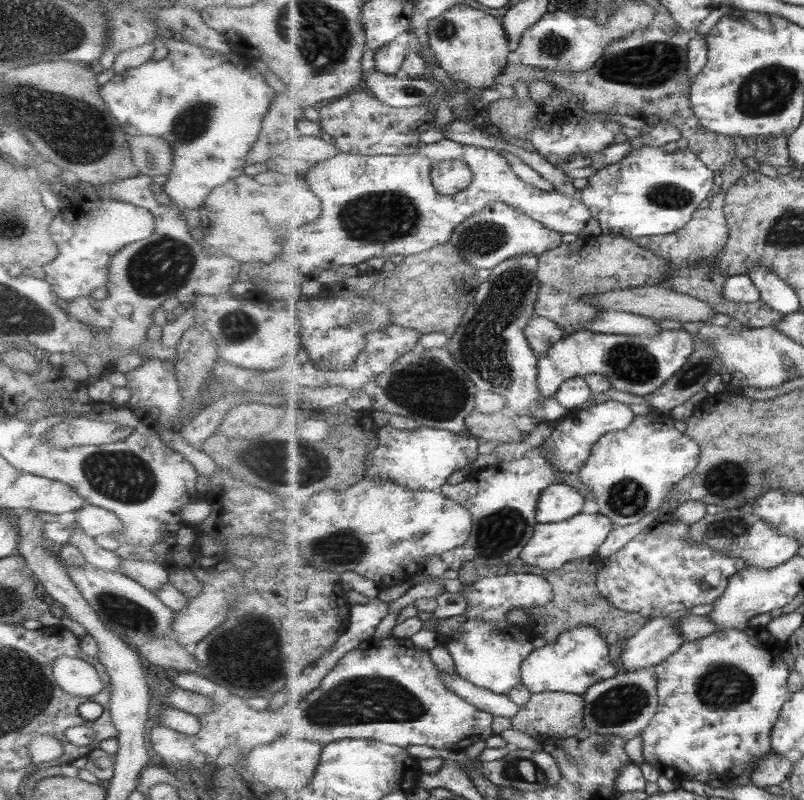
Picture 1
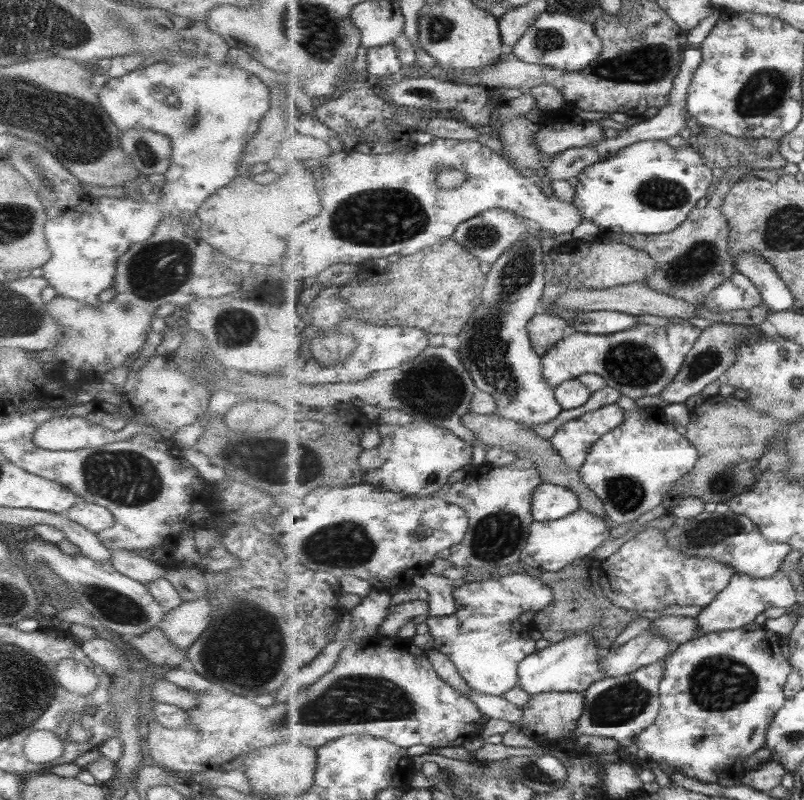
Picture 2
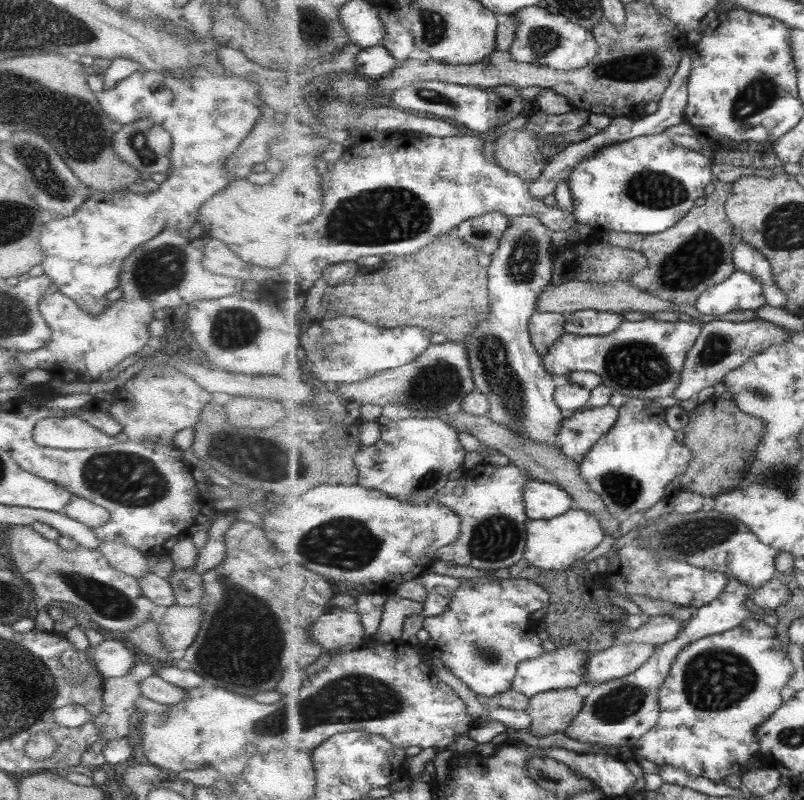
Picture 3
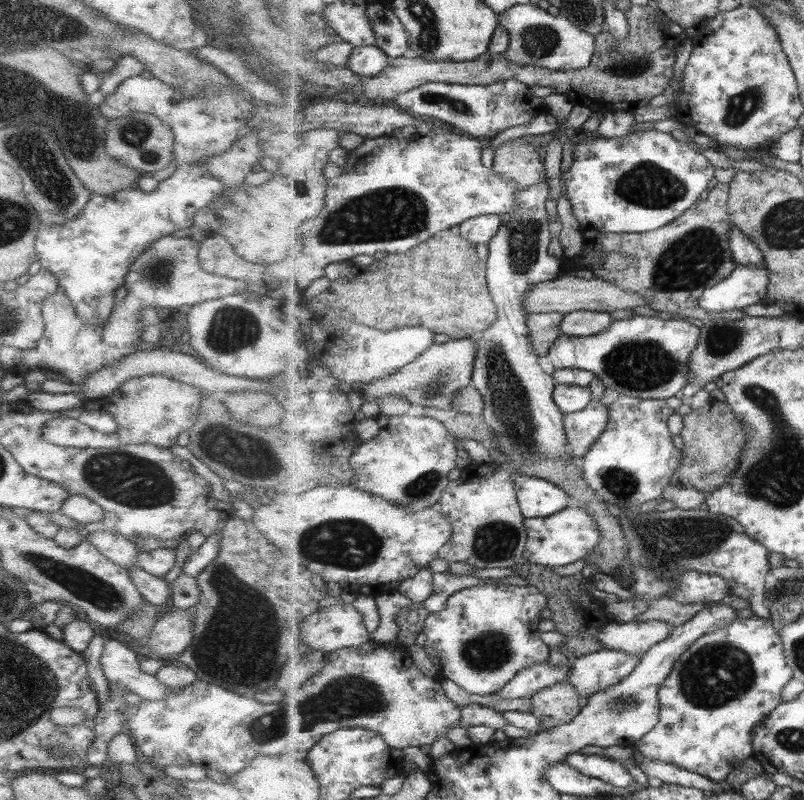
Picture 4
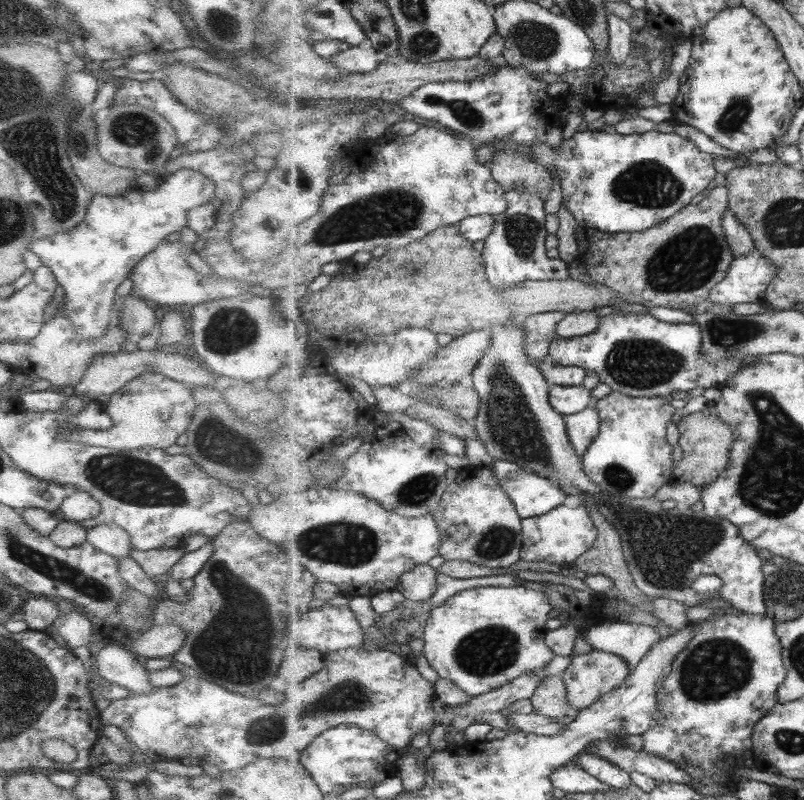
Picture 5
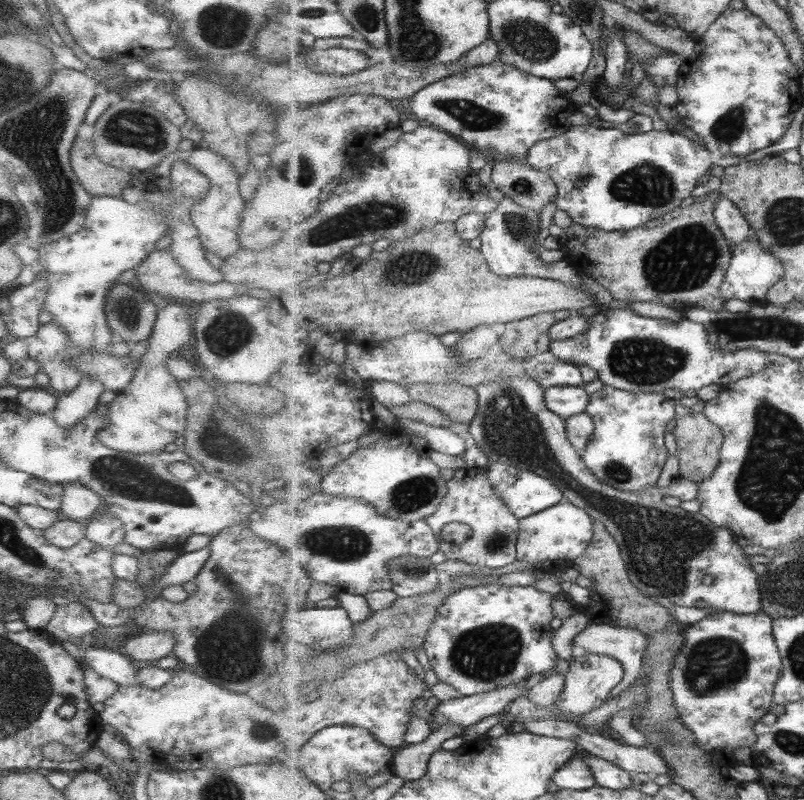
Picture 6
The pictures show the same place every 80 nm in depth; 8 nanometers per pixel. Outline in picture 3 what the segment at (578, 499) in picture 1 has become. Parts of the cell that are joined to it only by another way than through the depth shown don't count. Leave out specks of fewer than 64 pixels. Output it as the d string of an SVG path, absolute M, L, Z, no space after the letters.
M531 479L524 486L524 503L530 519L547 520L573 509L574 500L571 493L560 485Z

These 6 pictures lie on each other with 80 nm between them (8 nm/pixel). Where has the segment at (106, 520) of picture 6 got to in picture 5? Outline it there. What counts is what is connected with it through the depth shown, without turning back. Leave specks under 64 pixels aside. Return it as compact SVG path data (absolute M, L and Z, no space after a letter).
M113 523L88 528L84 541L99 552L113 556L117 561L128 557L128 550L131 548L127 532Z

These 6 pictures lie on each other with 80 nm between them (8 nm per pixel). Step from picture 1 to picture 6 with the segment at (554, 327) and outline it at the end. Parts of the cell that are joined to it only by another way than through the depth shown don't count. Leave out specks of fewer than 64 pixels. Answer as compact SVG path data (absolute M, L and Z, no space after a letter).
M562 310L543 313L528 319L516 320L504 324L498 344L505 354L513 357L530 357L550 350L549 329L557 322L572 315L572 311Z

